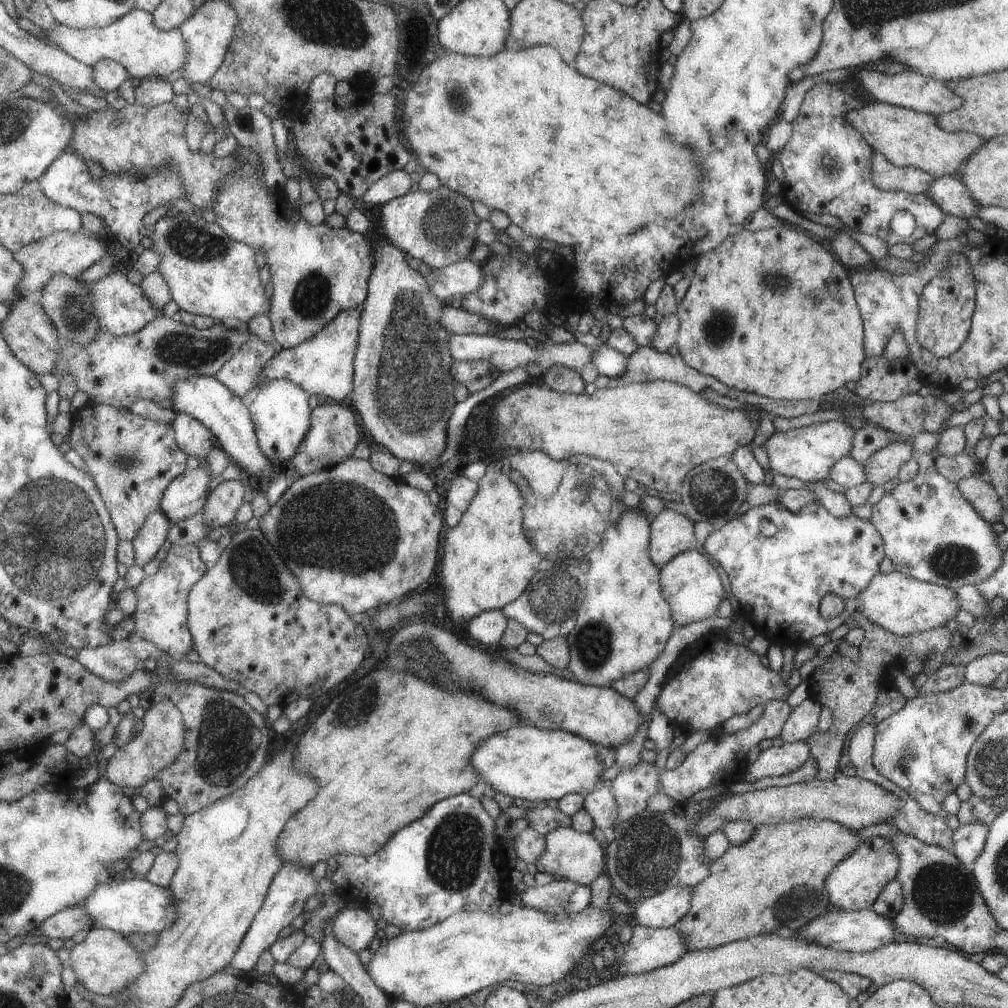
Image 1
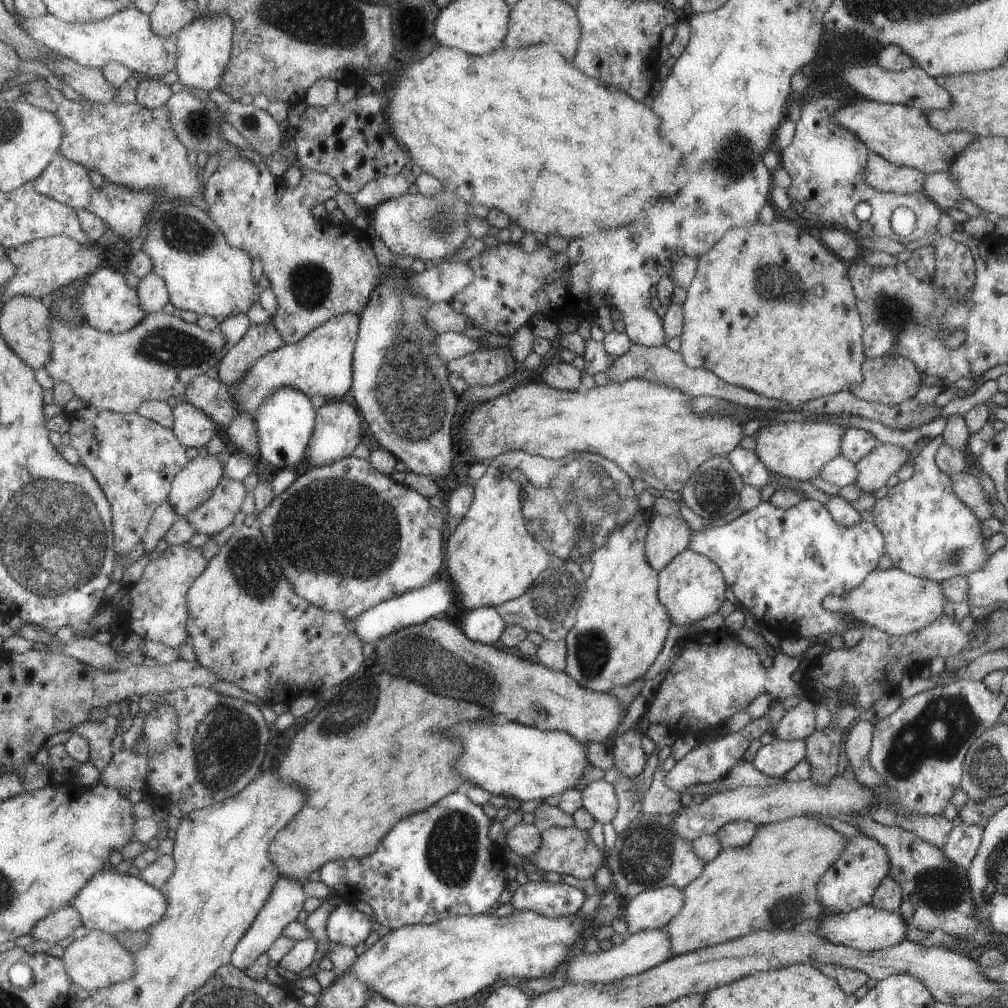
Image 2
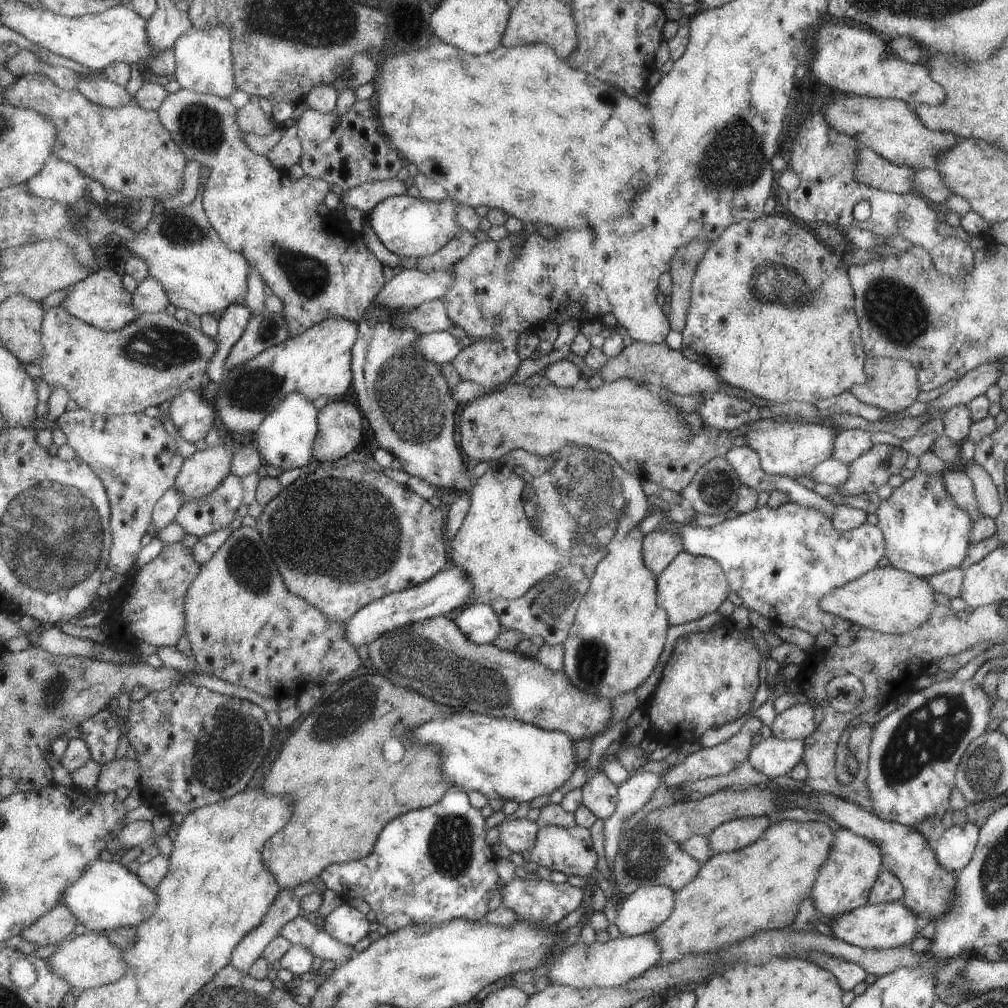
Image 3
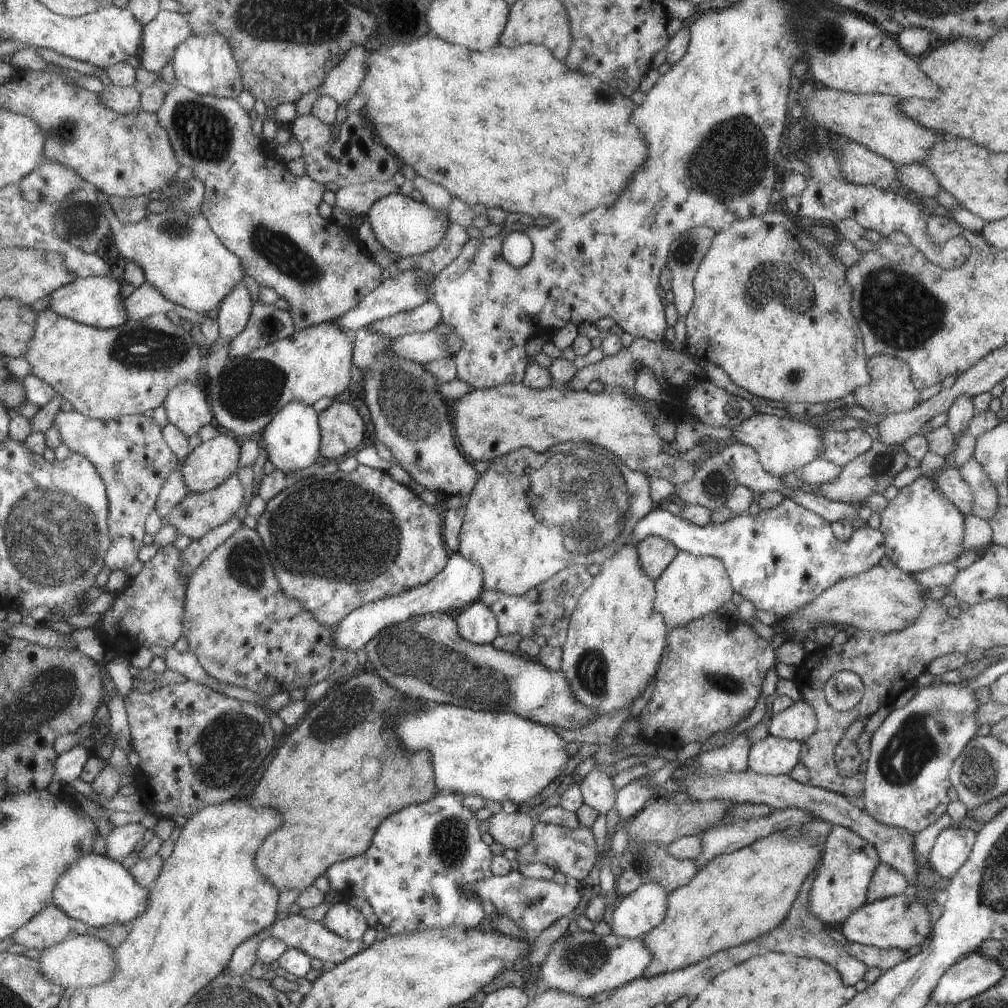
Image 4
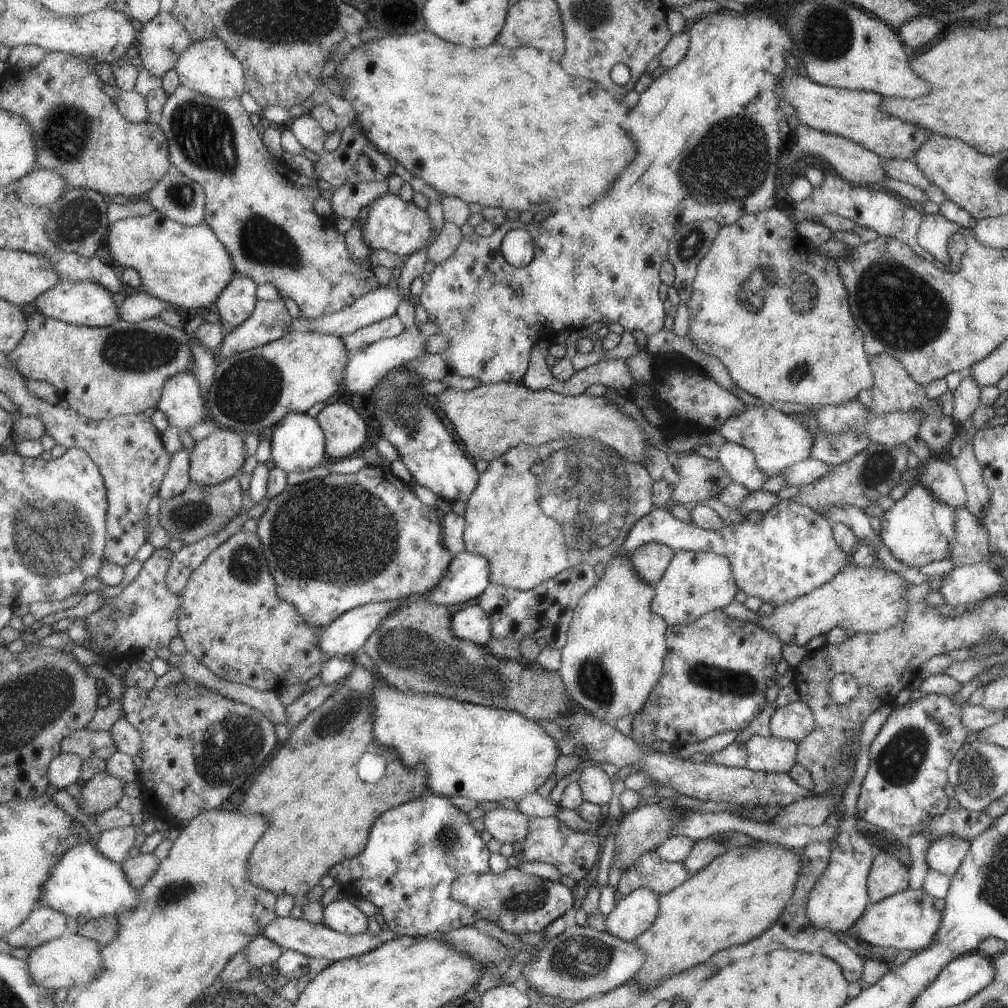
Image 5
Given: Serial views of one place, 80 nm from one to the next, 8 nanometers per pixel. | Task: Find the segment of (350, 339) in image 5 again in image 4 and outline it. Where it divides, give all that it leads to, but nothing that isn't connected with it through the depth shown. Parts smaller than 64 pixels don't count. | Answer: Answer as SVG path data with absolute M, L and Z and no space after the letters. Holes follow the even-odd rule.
M427 300L415 308L373 321L368 329L379 331L394 339L404 334L429 331L440 322L442 322L440 308L433 301Z

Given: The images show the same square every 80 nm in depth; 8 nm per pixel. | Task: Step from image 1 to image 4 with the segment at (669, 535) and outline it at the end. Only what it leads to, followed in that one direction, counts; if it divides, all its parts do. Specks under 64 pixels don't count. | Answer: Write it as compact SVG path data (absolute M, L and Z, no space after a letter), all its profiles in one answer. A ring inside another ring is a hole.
M653 535L642 538L636 548L640 566L653 580L665 572L679 551L671 541Z

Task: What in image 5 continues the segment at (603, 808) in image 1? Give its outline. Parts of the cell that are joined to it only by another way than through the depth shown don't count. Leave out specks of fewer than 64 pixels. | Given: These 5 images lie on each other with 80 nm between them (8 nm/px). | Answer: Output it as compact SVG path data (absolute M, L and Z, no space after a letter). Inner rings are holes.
M595 763L584 764L584 770L580 773L577 781L580 786L582 797L588 803L603 806L608 804L613 791L610 779L601 767Z

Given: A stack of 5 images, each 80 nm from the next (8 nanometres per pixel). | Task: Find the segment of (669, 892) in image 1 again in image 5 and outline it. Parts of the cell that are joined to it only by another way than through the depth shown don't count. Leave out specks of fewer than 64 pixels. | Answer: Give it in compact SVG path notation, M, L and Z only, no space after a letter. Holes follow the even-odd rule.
M650 888L632 890L614 905L606 917L606 931L623 941L633 941L650 928L658 916L659 895Z

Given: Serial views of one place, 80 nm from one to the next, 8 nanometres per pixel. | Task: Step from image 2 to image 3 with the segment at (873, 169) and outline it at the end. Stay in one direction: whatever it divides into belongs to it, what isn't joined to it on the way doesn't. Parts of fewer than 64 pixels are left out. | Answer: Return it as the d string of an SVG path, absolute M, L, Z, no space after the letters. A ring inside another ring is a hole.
M861 147L854 166L854 178L864 185L890 193L913 191L913 175L916 169L906 165L894 165L872 150Z

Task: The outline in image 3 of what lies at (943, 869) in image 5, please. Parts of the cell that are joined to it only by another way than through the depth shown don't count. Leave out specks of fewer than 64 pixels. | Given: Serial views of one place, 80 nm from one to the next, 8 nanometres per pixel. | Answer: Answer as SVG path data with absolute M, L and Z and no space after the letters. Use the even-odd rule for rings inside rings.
M967 822L961 826L950 825L939 835L936 844L933 846L935 858L945 870L959 872L969 862L977 839L978 826Z

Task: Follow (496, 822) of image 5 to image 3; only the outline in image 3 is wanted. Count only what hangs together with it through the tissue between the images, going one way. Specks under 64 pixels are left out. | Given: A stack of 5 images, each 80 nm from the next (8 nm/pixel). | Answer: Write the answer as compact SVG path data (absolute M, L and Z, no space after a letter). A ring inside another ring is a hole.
M505 817L498 824L498 840L503 842L511 852L529 850L535 842L538 824L527 819Z

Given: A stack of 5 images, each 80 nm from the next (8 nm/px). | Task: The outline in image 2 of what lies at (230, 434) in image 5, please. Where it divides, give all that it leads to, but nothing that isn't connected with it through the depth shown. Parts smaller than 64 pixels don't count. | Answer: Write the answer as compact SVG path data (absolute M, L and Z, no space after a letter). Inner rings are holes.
M208 453L204 458L197 456L175 477L168 501L181 518L213 496L224 477L225 465L220 458Z

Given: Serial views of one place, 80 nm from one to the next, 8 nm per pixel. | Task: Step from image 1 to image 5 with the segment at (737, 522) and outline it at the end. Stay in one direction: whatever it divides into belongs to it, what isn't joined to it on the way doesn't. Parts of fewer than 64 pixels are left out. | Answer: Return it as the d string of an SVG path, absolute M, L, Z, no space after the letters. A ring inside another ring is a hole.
M791 498L778 500L769 510L761 514L757 523L744 519L738 523L726 523L722 529L716 531L705 530L689 521L678 520L671 515L668 507L650 510L631 528L630 532L627 533L626 540L622 542L622 545L612 556L633 553L638 546L645 545L649 541L670 546L674 551L684 550L723 555L730 562L737 588L744 592L747 597L756 596L762 603L769 602L772 607L793 601L797 597L817 589L818 586L825 585L837 573L842 572L847 565L870 567L878 556L876 550L865 539L856 540L852 553L843 551L834 541L832 523L819 512L796 503Z

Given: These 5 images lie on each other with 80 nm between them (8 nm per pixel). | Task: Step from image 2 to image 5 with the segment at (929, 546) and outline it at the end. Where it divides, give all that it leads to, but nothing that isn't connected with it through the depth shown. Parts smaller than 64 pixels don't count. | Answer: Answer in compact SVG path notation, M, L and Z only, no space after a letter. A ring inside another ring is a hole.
M920 482L905 486L904 494L880 516L878 535L891 556L910 567L947 559L955 544L955 509L936 499Z

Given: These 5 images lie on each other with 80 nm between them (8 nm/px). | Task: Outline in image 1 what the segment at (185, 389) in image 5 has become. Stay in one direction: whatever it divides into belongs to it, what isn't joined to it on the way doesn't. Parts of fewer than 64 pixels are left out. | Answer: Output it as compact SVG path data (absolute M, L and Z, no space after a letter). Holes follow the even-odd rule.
M179 412L174 420L175 435L179 446L187 454L205 461L211 455L213 446L218 442L213 430L204 424L199 418Z

